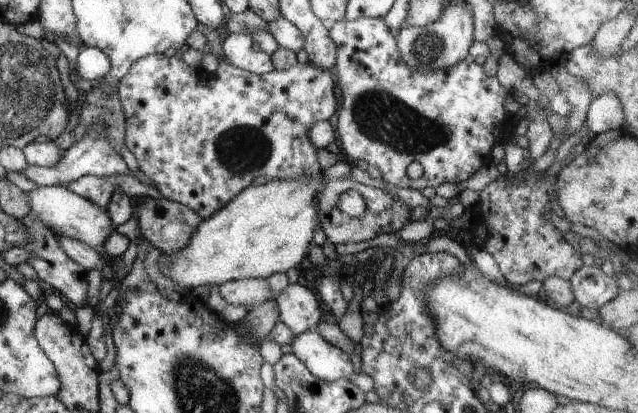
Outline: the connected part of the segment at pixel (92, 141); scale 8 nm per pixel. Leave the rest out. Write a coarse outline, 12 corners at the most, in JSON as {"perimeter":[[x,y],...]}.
{"perimeter":[[95,129],[55,166],[27,165],[40,187],[66,187],[85,175],[132,175]]}

